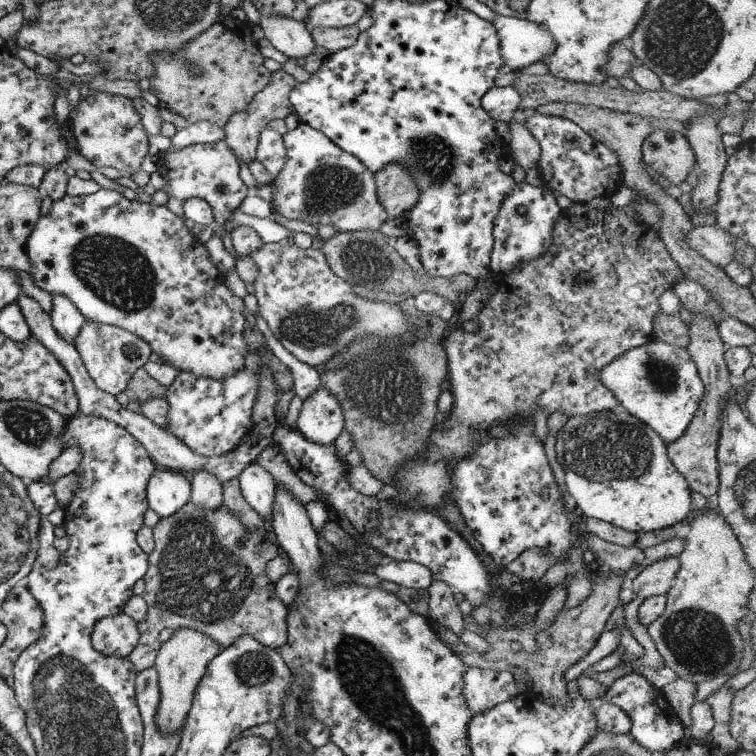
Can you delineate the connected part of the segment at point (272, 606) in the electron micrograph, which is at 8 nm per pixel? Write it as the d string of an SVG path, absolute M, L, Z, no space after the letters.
M188 501L177 512L167 518L160 518L152 528L154 548L147 555L147 571L142 577L145 590L140 598L147 604L145 620L137 622L139 628L139 642L128 655L135 673L145 668L154 667L155 656L161 646L157 642L158 634L164 628L175 631L179 628L191 628L205 636L209 636L220 649L225 650L233 640L239 636L251 636L265 648L281 647L286 642L285 606L275 596L274 584L265 576L267 562L277 556L275 544L271 544L263 529L255 532L243 532L239 520L221 505L215 510L207 510L203 506L191 504Z

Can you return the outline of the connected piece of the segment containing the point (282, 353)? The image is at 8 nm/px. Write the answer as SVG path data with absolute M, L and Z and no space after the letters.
M254 314L255 326L265 336L265 341L271 350L271 353L291 372L293 392L301 401L311 396L315 388L322 384L319 370L299 362L295 356L292 356L284 350L276 341L273 334L267 328L265 321L257 314Z

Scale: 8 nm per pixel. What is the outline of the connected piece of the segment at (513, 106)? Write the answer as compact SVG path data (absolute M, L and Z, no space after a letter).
M495 86L487 90L481 98L481 108L495 121L509 122L513 118L514 111L519 108L519 102L521 102L521 96L517 88L513 86L497 88Z

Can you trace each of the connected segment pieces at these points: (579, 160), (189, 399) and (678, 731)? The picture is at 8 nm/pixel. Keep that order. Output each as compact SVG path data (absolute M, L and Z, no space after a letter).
M538 113L525 120L524 128L535 138L540 149L537 170L542 187L555 196L559 194L573 204L583 204L592 198L610 198L621 185L621 169L607 146L588 136L569 120Z
M243 368L223 380L193 376L178 372L173 382L165 387L167 424L163 430L183 442L198 456L221 456L239 446L251 426L251 410L257 396L257 376Z
M629 672L617 678L604 696L604 702L619 706L631 722L630 736L636 744L649 751L667 753L684 740L684 727L665 701L659 689L654 688L637 672Z

